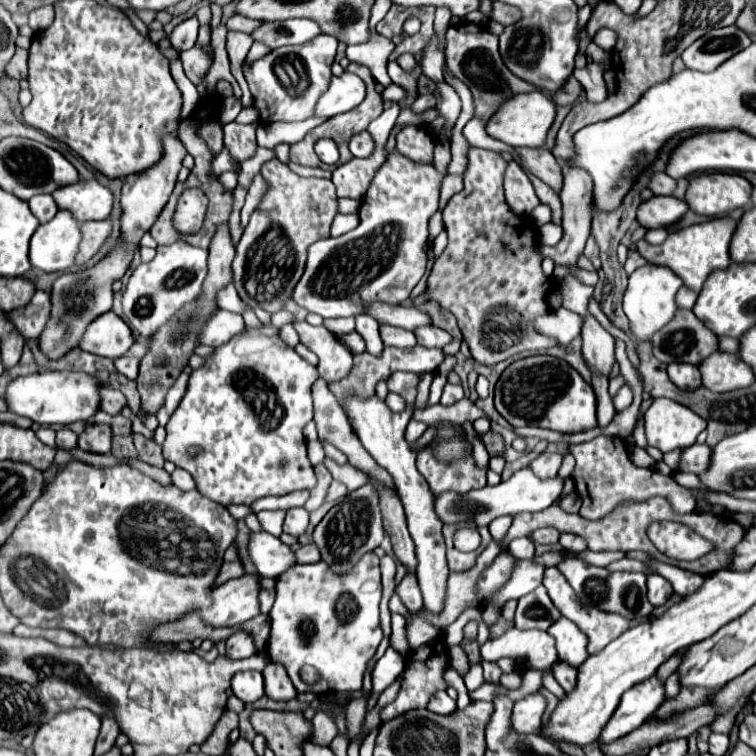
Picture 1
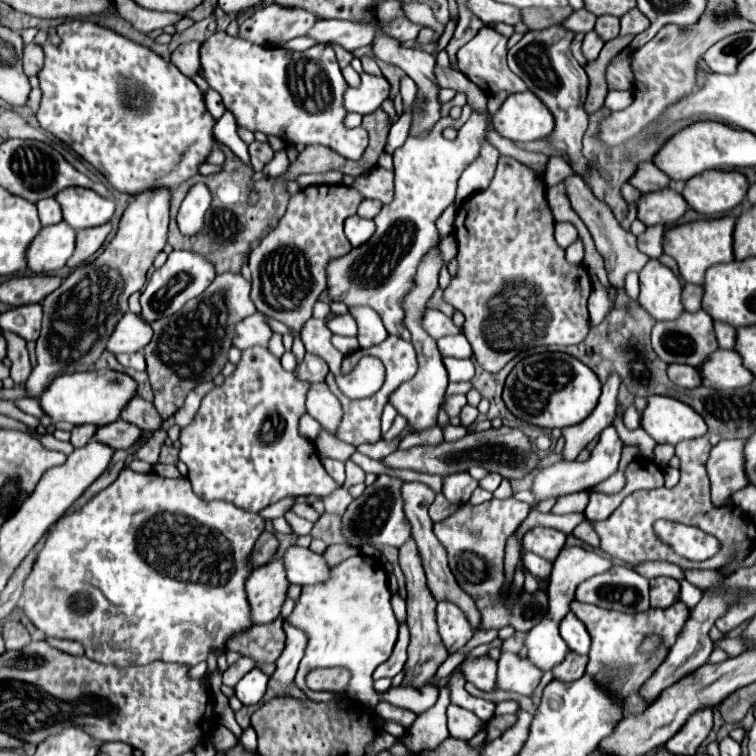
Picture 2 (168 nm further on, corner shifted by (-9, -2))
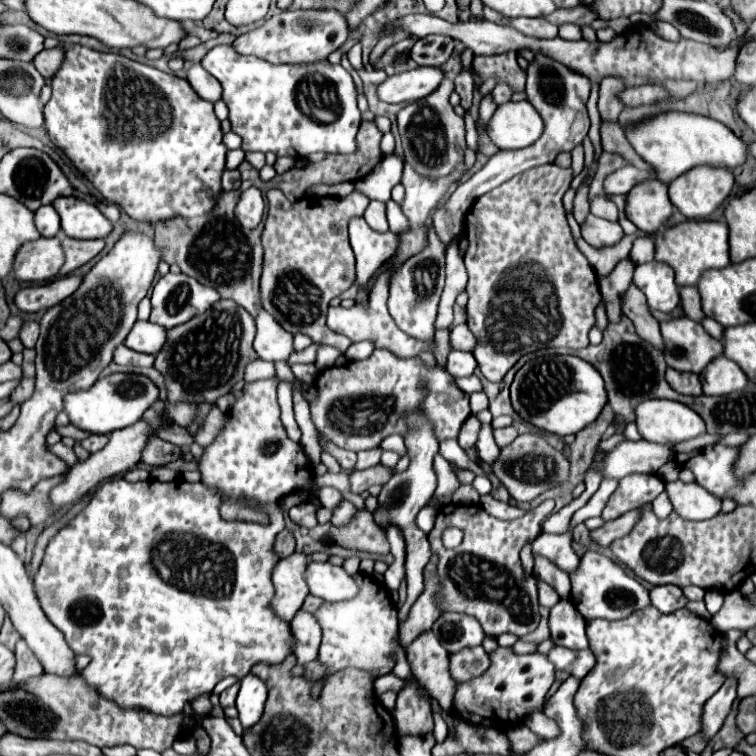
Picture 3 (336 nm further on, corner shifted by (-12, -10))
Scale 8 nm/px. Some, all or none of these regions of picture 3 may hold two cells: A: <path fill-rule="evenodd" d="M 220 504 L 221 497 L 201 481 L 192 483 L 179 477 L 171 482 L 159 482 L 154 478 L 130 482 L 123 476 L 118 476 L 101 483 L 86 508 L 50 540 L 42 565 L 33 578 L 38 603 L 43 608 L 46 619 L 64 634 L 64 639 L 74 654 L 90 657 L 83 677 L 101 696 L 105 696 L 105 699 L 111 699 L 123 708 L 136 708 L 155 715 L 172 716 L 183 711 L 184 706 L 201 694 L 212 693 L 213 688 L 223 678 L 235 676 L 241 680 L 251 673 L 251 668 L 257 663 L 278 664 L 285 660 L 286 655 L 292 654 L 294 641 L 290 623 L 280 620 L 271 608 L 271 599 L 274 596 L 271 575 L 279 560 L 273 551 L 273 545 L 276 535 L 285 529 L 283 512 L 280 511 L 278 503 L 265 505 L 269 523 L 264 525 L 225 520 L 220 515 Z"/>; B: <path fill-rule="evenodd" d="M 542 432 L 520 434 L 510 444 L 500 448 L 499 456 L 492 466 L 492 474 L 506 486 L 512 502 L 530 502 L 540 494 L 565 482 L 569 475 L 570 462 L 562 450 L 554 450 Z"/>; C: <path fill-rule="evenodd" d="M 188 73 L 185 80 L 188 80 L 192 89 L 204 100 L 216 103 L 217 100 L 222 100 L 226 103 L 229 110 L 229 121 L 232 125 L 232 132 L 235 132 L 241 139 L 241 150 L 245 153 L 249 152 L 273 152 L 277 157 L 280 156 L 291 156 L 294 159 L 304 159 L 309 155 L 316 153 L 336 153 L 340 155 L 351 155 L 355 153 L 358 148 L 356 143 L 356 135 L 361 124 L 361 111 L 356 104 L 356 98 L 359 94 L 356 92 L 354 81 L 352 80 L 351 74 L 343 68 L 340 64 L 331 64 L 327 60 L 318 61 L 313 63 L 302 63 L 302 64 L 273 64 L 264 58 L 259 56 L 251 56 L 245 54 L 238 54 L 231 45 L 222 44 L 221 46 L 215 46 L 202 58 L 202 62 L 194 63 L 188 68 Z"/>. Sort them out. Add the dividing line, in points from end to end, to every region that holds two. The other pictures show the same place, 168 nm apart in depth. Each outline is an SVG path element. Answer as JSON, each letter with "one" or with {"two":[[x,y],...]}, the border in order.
{"A":"one","B":"one","C":{"two":[[201,64],[220,84],[221,97]]}}

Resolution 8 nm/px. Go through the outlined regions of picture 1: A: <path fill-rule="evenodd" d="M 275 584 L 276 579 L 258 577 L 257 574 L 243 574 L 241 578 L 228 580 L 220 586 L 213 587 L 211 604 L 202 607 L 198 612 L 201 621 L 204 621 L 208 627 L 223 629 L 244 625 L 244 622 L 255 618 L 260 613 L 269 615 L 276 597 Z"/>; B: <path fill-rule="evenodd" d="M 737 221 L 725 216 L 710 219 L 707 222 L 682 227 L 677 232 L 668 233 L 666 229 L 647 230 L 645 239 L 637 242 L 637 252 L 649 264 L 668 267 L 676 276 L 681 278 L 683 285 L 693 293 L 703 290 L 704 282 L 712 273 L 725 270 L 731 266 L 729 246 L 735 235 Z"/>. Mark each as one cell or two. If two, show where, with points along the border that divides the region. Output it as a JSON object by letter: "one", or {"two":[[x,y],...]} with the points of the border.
{"A":{"two":[[259,577],[258,602],[261,612]]},"B":{"two":[[669,234],[663,241],[656,244],[649,243],[645,238]]}}

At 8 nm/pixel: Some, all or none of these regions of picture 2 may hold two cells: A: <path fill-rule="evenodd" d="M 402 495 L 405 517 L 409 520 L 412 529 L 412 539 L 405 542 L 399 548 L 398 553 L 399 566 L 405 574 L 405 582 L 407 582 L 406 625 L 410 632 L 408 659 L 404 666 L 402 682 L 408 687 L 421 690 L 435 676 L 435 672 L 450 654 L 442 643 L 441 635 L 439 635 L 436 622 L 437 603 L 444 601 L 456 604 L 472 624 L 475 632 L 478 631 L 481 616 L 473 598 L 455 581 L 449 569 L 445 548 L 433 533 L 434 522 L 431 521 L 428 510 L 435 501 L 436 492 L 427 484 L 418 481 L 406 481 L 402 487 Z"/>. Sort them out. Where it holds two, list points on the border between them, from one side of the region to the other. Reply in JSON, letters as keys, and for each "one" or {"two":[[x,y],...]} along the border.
{"A":{"two":[[412,538],[422,564],[426,578],[426,587],[437,602]]}}

